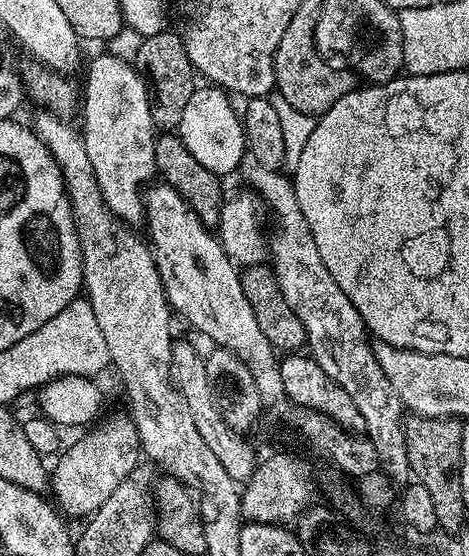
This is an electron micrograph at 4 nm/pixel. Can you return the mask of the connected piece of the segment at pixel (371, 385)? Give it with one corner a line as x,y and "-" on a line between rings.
250,155
244,158
242,173
250,184
248,186
264,206
271,209
281,227
275,233
272,232
269,239
271,266
285,303
289,304
305,327
310,356
324,368
331,379
336,380
348,392
353,403
360,409
365,418
365,435
378,453
380,470
394,484
406,484
411,472
408,467
408,448
405,447
403,404
377,363
374,346
360,313
321,260
313,233
309,231
309,223
297,201
294,182
280,170
261,167

